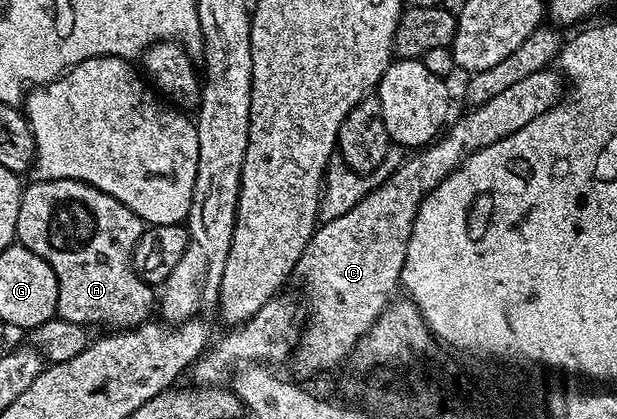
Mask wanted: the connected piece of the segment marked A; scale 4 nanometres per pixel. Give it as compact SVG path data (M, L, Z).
M37 179L23 189L18 206L16 240L38 254L54 270L58 278L56 316L66 322L85 326L105 324L108 330L127 330L145 323L154 312L154 288L132 267L132 255L146 227L118 198L90 186L84 180Z

